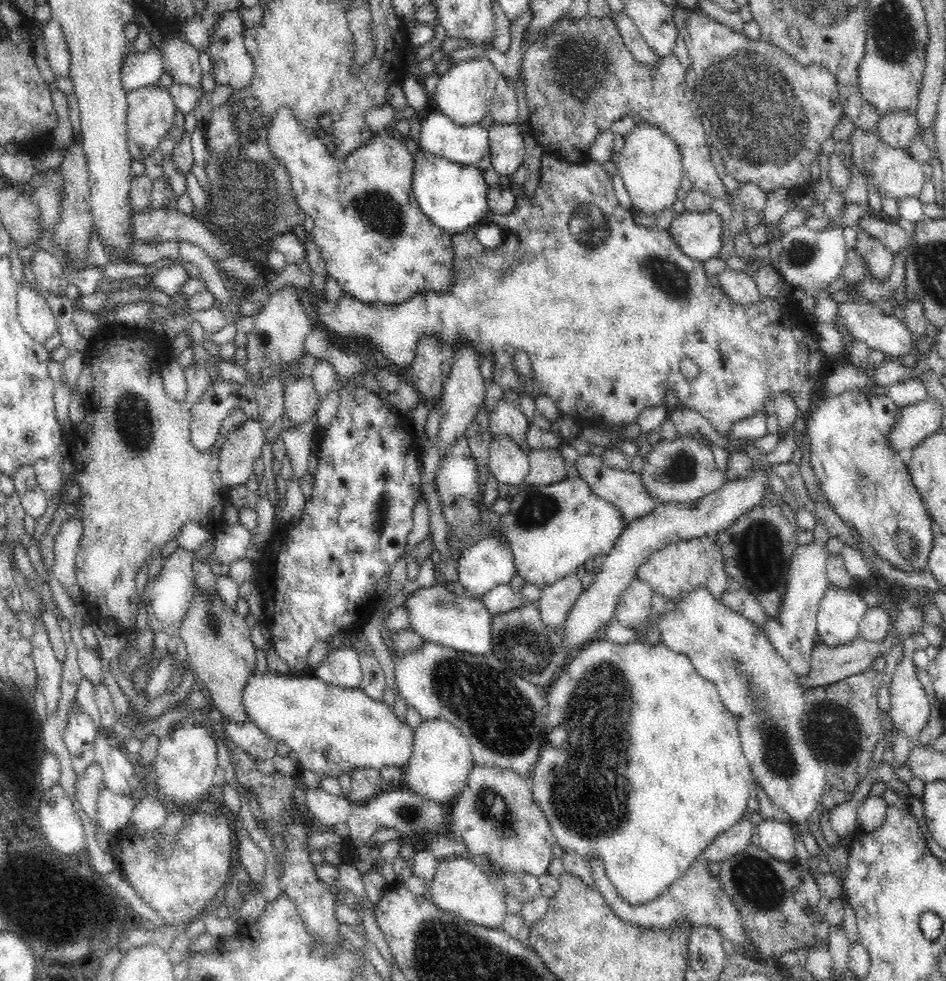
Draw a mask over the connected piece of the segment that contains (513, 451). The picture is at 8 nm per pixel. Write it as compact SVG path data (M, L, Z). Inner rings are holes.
M508 436L494 437L489 445L487 469L498 483L519 486L529 472L529 454Z

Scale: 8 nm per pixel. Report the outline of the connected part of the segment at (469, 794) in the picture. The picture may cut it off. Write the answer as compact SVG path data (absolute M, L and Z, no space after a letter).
M475 765L468 775L466 786L451 806L448 820L449 832L461 836L472 854L485 854L494 869L526 871L540 877L548 871L548 865L553 860L552 846L556 839L551 824L540 805L534 800L529 782L520 779L520 776L512 771L500 767Z

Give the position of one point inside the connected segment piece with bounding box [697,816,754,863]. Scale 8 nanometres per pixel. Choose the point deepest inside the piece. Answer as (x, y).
(735, 839)

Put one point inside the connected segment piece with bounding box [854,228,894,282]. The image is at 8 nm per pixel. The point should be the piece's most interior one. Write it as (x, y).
(879, 260)

